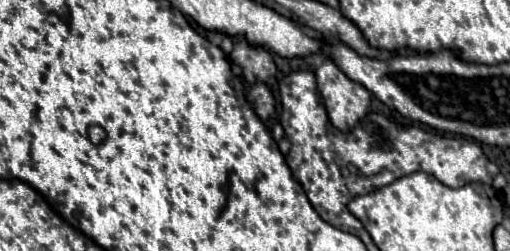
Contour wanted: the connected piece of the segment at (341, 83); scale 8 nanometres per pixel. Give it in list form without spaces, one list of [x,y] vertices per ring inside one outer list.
[[[324,60],[324,64],[316,70],[316,82],[332,126],[340,132],[350,132],[366,116],[370,92],[352,82],[330,60]]]

